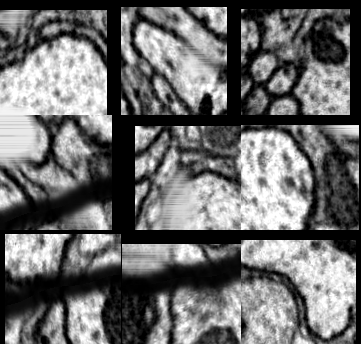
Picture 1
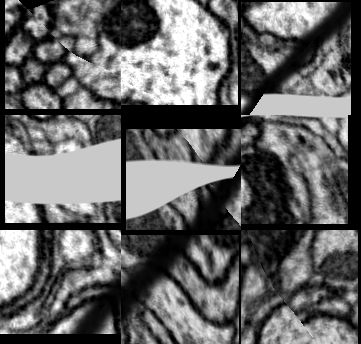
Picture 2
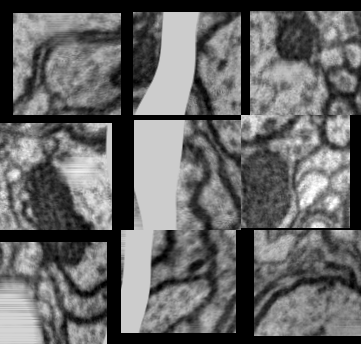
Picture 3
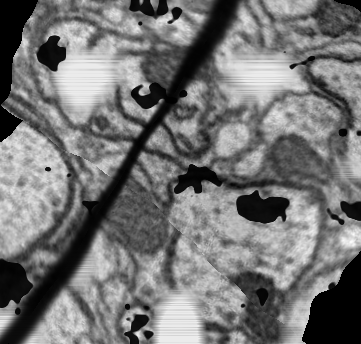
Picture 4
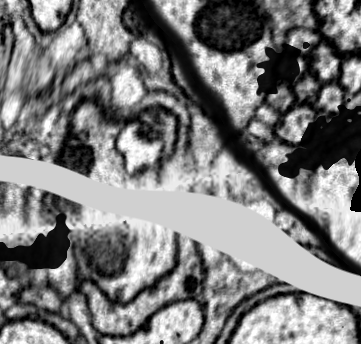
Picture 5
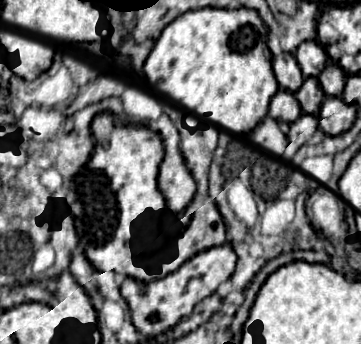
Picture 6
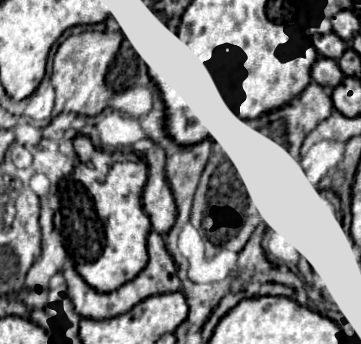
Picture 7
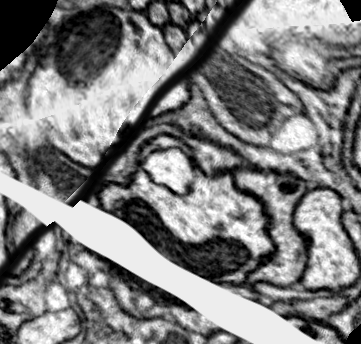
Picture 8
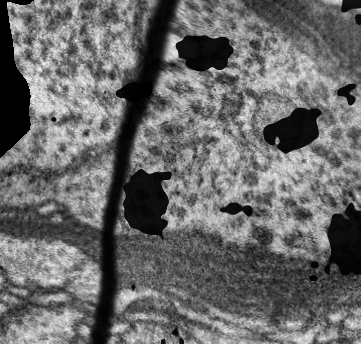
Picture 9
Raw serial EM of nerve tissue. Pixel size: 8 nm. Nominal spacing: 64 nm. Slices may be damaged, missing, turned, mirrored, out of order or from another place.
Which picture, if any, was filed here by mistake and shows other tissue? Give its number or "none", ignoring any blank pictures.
9

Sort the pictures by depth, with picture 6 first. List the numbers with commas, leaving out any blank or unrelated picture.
6, 1, 7, 3, 4, 2, 5, 8

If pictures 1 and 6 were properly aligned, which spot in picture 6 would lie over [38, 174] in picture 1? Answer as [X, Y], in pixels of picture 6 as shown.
[334, 146]

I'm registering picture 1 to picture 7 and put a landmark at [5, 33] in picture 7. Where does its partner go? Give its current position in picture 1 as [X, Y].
[348, 281]

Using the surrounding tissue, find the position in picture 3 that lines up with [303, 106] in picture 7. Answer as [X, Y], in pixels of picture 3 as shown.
[295, 133]

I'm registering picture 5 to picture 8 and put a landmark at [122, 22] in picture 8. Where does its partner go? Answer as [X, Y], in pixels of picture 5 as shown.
[258, 44]

